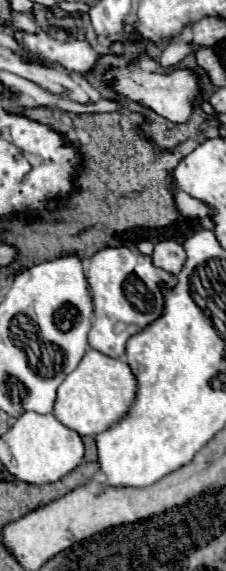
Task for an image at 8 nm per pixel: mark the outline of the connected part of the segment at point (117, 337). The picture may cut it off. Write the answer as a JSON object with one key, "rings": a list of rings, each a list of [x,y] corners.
{"rings":[[[127,246],[99,250],[89,260],[85,276],[91,288],[95,312],[95,320],[89,330],[89,346],[111,358],[123,358],[127,340],[149,322],[159,318],[163,312],[163,296],[157,288],[157,282],[167,280],[171,286],[175,284],[175,276],[161,268],[155,268],[149,256],[143,256],[137,248]]]}

